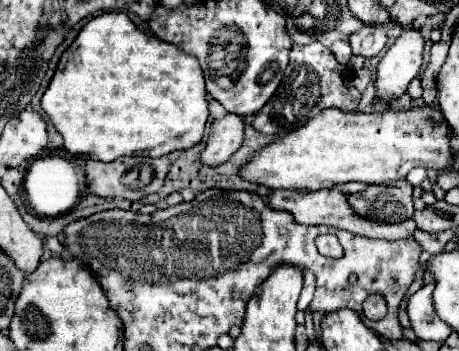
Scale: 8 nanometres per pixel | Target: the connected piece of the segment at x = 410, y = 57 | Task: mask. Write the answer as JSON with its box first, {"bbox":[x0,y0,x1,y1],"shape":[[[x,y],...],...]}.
{"bbox":[374,29,422,107],"shape":[[[408,29],[384,53],[374,73],[376,99],[382,101],[384,107],[406,93],[408,83],[418,75],[422,67],[422,51],[422,33],[418,29]]]}

